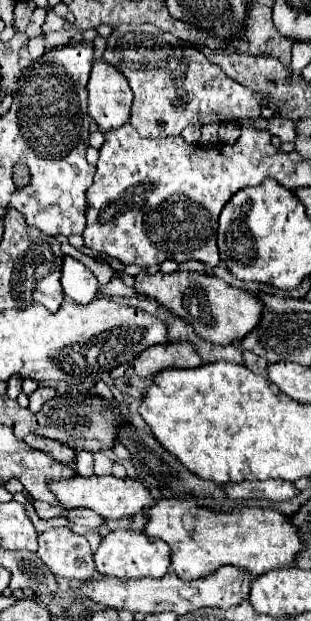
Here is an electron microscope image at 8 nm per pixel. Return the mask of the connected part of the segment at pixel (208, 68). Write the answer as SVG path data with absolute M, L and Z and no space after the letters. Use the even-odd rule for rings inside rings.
M121 25L107 41L103 59L117 67L131 85L133 107L129 123L141 137L171 137L179 135L187 125L239 123L241 117L255 119L261 115L261 97L257 93L227 77L221 67L209 63L195 47L155 25ZM163 49L165 57L159 57Z

